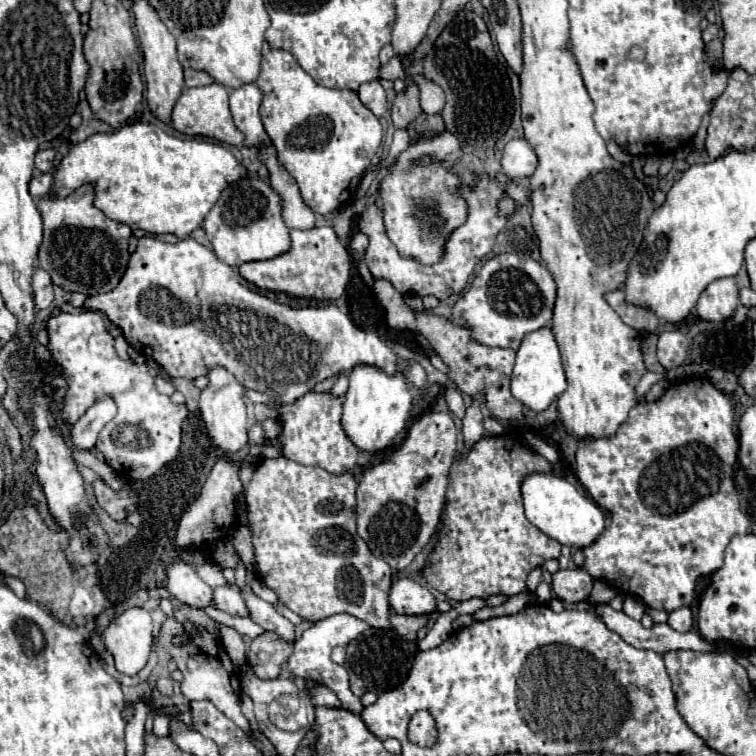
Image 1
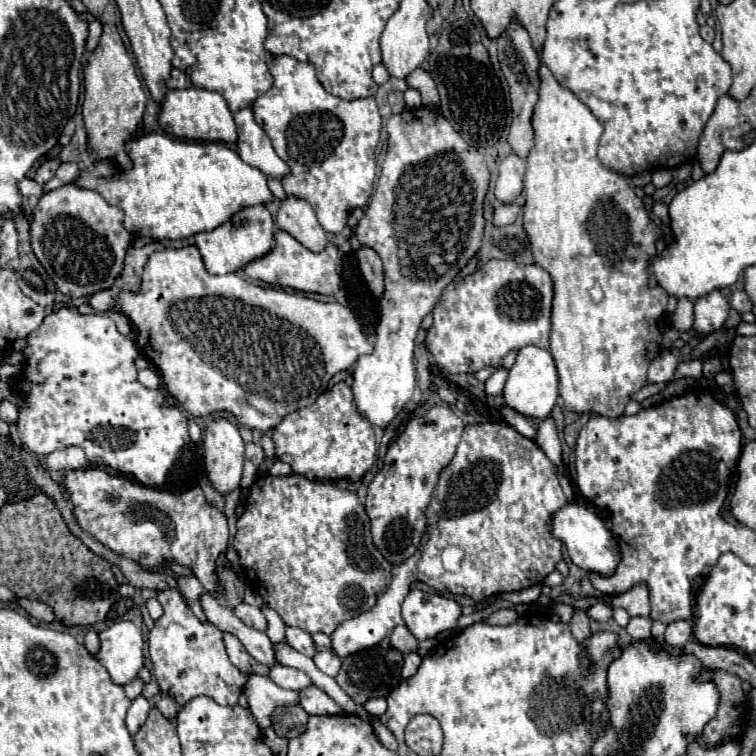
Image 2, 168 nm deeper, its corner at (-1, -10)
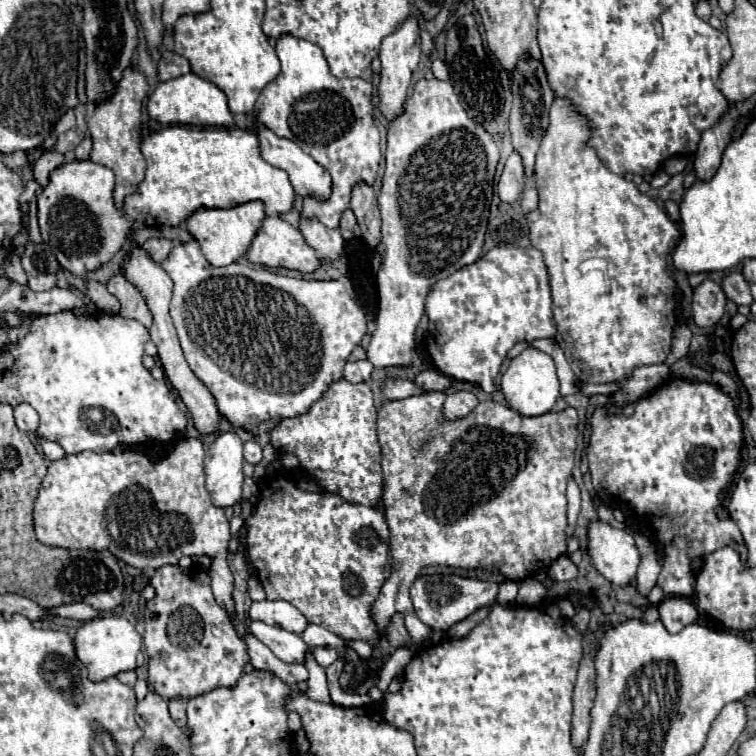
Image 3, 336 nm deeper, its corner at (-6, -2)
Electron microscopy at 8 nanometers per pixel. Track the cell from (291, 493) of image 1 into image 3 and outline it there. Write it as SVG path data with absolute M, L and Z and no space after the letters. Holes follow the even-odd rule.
M275 478L275 480L269 480L265 486L259 486L259 492L261 492L261 498L259 498L259 504L255 508L255 514L245 522L247 524L247 556L249 556L249 562L257 568L257 574L259 574L259 580L267 592L267 600L287 600L291 602L293 606L297 606L305 618L311 622L311 624L319 624L331 632L335 632L337 636L341 638L347 638L347 640L363 640L367 644L371 644L373 648L381 644L381 636L379 632L375 630L375 622L371 622L371 606L375 602L375 598L379 596L379 590L383 586L383 582L387 580L387 574L391 574L391 554L389 554L389 528L387 528L387 522L385 522L385 516L377 510L377 508L367 508L367 506L355 506L355 504L349 504L345 502L339 494L319 494L319 492L303 492L299 490L293 482L285 480L285 478Z

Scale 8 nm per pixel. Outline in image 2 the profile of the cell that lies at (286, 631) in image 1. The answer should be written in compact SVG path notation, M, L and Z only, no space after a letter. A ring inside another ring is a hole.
M292 626L286 628L286 644L292 646L294 650L298 650L298 652L310 656L310 658L316 654L316 650L314 650L314 642L312 642L312 636L310 636L308 632L300 630L300 628L292 628Z

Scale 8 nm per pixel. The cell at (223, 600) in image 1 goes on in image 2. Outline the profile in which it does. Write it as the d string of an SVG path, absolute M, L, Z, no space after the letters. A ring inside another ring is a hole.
M238 604L236 608L234 608L234 614L246 624L246 626L250 626L250 628L256 628L256 630L266 630L266 618L264 618L264 614L262 614L262 610L260 608L254 608L254 606L248 606L248 604Z

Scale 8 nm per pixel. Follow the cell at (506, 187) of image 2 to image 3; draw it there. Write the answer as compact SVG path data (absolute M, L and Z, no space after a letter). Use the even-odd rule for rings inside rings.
M513 152L503 168L503 174L499 178L497 184L497 194L503 202L515 202L519 200L521 192L525 188L525 174L523 174L523 164L521 164L521 156L517 152Z

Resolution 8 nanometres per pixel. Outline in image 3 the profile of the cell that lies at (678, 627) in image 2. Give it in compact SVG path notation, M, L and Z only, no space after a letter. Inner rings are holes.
M681 596L665 598L663 602L659 602L657 608L659 608L659 614L661 614L661 622L673 634L683 630L683 626L689 626L691 622L697 620L695 604L687 598L681 598Z

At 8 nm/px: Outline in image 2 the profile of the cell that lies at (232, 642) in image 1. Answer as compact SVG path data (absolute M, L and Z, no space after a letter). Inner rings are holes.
M190 576L190 578L180 578L178 580L178 584L180 584L180 590L182 590L182 594L186 596L186 600L190 602L190 606L192 606L192 612L194 612L194 616L198 618L202 618L202 622L206 620L206 616L204 616L204 612L202 612L202 608L200 608L200 594L202 594L202 584L194 578L194 576Z

